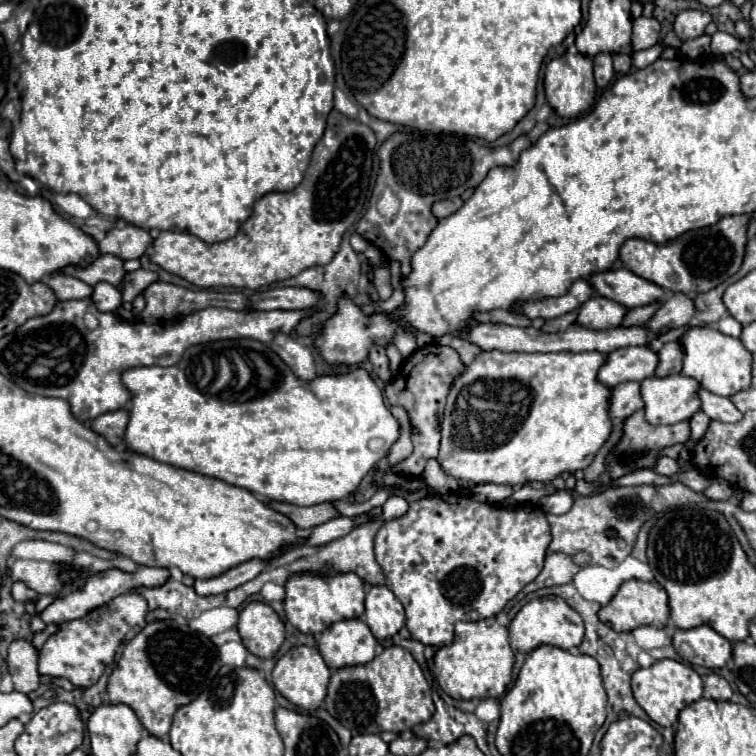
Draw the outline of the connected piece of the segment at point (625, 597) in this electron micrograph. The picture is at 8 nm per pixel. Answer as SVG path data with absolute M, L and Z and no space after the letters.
M628 580L620 586L616 596L598 612L600 620L612 626L616 632L632 632L638 626L656 626L664 628L670 616L668 608L668 594L658 582L642 582L642 580Z

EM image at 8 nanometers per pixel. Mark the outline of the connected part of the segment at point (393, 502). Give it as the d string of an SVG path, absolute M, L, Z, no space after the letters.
M390 496L384 506L382 506L382 514L380 514L380 520L394 520L394 518L400 518L408 512L408 502L406 498L402 496Z

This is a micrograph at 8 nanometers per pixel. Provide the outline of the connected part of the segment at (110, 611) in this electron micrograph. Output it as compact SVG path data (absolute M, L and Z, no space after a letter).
M126 592L126 594L112 598L106 606L100 606L100 608L88 612L84 618L78 618L72 622L62 622L58 626L60 630L46 640L44 650L40 652L40 674L68 678L78 688L90 688L104 674L106 666L114 660L118 646L126 644L130 638L134 638L146 626L146 620L144 620L146 614L148 614L148 604L144 602L144 598L138 592Z

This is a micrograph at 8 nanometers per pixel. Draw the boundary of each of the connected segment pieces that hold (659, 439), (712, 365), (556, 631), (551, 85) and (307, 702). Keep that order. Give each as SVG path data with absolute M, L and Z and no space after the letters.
M636 410L632 416L628 416L624 420L624 430L622 430L620 442L606 454L606 458L604 458L606 470L608 470L610 478L620 478L632 470L638 470L638 468L654 468L662 448L668 448L678 442L686 442L688 438L690 438L688 420L672 424L672 426L652 426L646 422L644 410Z
M690 326L678 342L680 346L684 346L684 362L680 374L688 374L690 378L696 378L696 382L700 382L702 388L718 396L732 396L750 386L752 354L744 350L738 338L726 336L718 332L714 326Z
M546 596L546 598L534 598L530 600L510 622L510 646L516 652L528 654L534 648L542 644L550 644L562 650L570 650L574 646L580 646L584 638L584 622L582 616L572 610L560 596Z
M566 52L564 56L548 62L544 70L544 92L550 108L562 116L562 118L578 118L584 114L596 98L596 84L594 84L594 74L592 74L592 60L582 54L570 54Z
M296 646L290 648L274 666L272 672L272 682L274 688L286 698L290 700L294 706L302 708L302 710L316 710L320 708L320 704L326 698L326 688L328 688L328 680L330 680L330 668L326 666L326 662L322 660L320 652L316 648L310 646Z

